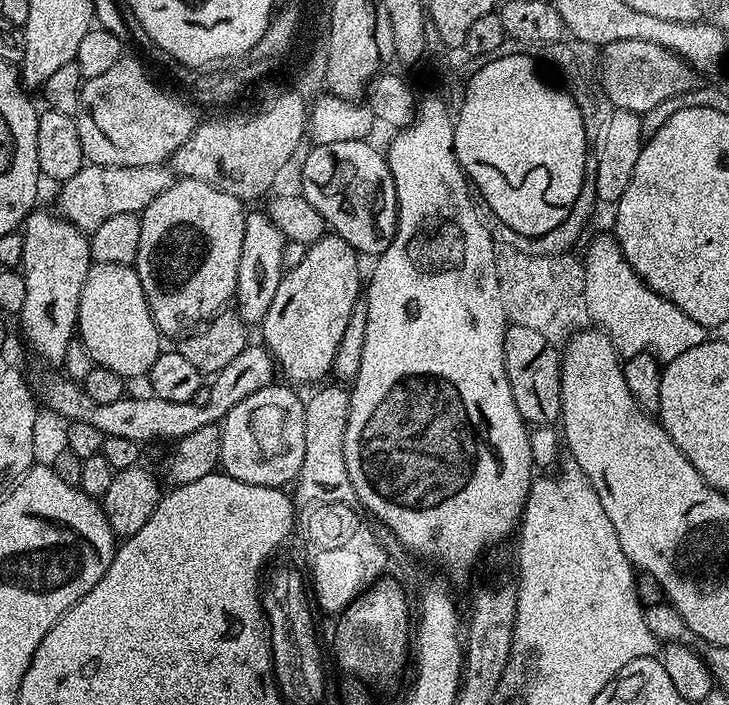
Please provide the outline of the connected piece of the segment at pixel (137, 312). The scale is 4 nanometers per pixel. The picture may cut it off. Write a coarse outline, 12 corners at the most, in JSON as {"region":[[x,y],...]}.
{"region":[[93,263],[78,339],[143,377],[162,351],[135,267]]}

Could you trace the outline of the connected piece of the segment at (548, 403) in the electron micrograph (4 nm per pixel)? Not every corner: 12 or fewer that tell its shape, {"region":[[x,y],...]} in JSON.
{"region":[[509,323],[504,365],[518,414],[560,419],[560,358],[538,328]]}

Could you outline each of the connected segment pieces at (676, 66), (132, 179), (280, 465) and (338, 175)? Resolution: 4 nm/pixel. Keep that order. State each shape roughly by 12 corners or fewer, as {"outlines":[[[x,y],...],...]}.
{"outlines":[[[654,42],[598,52],[613,109],[637,114],[693,92],[701,73]],[[85,163],[55,207],[90,234],[143,213],[173,169]],[[263,385],[219,421],[223,475],[299,476],[305,401]],[[312,146],[299,191],[361,257],[394,242],[385,153]]]}

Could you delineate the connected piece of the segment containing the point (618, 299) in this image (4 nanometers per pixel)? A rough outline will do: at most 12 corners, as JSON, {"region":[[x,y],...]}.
{"region":[[611,235],[584,252],[584,304],[621,357],[678,358],[706,329]]}

